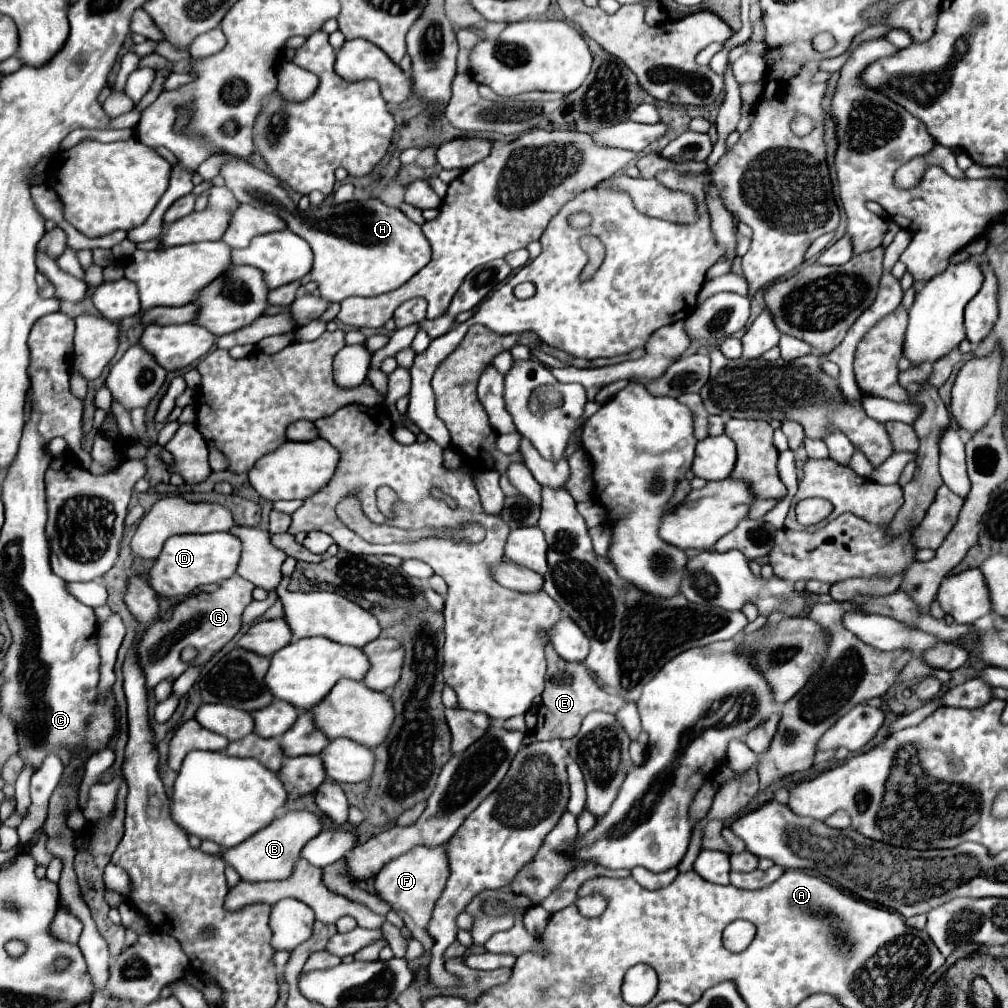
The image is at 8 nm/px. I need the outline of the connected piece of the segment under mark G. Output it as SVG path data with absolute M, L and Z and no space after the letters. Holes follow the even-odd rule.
M232 575L216 591L196 593L176 603L172 619L156 621L138 643L140 665L146 675L148 689L154 689L162 679L178 679L186 671L186 667L202 665L218 649L222 649L240 631L240 617L246 605L252 601L252 589L252 583L238 575ZM184 647L194 647L198 651L196 659L192 659L190 663L180 659Z

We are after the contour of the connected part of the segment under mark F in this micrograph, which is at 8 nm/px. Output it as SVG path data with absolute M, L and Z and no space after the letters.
M446 845L440 847L414 847L412 851L400 855L392 863L388 863L376 877L374 877L374 889L376 895L390 905L392 911L396 911L406 927L412 931L414 939L422 941L424 951L430 953L432 939L426 931L428 919L432 917L432 909L436 899L440 897L440 891L444 889L444 883L448 879L448 859L446 859Z

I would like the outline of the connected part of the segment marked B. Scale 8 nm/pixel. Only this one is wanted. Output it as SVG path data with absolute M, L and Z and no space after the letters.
M288 811L282 817L274 819L266 829L258 831L244 843L226 849L224 861L230 863L242 879L248 881L272 881L272 879L288 879L294 873L296 863L302 859L304 845L314 839L322 831L322 821L310 811Z

